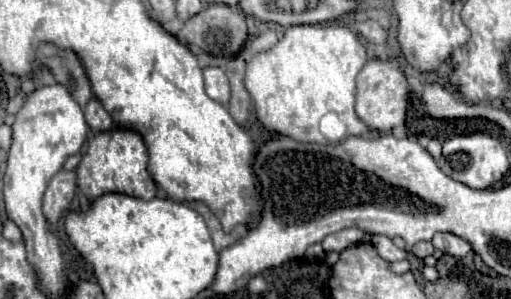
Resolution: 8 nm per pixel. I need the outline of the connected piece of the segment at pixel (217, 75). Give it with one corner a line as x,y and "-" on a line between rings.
208,66
204,68
204,88
206,88
206,94
210,98
214,98
216,102
220,104
226,104
228,98
230,98
230,86
228,86
228,78
226,74
216,68
216,66

